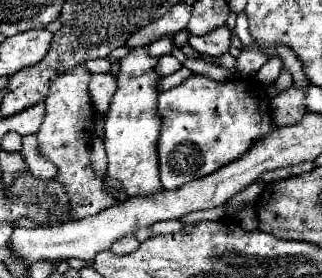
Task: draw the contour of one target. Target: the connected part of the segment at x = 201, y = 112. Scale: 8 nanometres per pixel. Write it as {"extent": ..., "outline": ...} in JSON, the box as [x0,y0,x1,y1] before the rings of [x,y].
{"extent":[157,72,273,190],"outline":[[[193,72],[185,82],[179,86],[163,92],[157,102],[159,118],[161,118],[161,132],[157,142],[157,154],[159,154],[159,176],[165,190],[179,188],[191,180],[203,178],[217,168],[225,166],[231,160],[237,160],[239,156],[249,150],[249,146],[265,136],[273,128],[273,120],[265,118],[263,104],[259,98],[259,88],[247,80],[227,80],[217,82],[205,74]]]}

